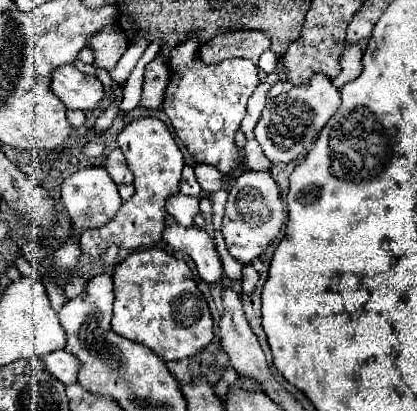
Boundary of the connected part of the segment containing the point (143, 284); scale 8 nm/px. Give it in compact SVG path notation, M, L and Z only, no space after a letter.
M165 250L135 252L135 254L129 254L115 268L113 282L115 282L115 308L113 308L111 330L115 334L147 346L149 350L153 350L153 354L157 354L165 362L191 358L213 340L213 336L215 336L213 318L211 318L209 306L207 306L207 300L205 300L203 292L197 288L191 268L183 260L167 254Z

